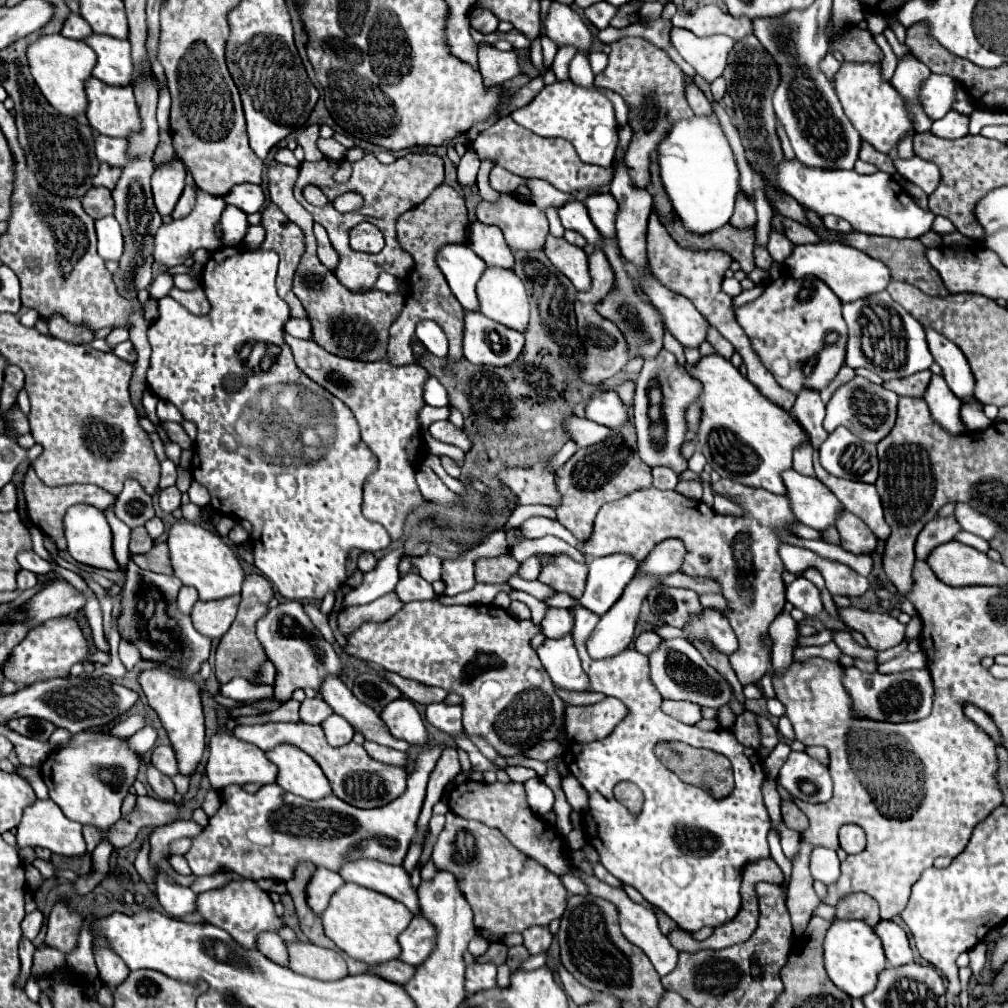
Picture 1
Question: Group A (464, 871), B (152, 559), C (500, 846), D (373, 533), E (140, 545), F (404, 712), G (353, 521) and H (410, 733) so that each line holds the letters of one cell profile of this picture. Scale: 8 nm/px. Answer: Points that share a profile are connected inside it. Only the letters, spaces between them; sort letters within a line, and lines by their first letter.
A C
B
D G
E
F H

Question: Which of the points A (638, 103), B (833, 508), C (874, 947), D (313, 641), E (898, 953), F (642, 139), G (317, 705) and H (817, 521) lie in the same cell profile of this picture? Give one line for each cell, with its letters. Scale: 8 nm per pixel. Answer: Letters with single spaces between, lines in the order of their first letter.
A F
B H
C
D
E
G

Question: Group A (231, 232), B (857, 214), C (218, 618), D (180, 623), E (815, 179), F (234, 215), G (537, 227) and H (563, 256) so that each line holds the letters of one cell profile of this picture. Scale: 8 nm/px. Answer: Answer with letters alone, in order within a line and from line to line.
A F
B E
C
D
G
H

